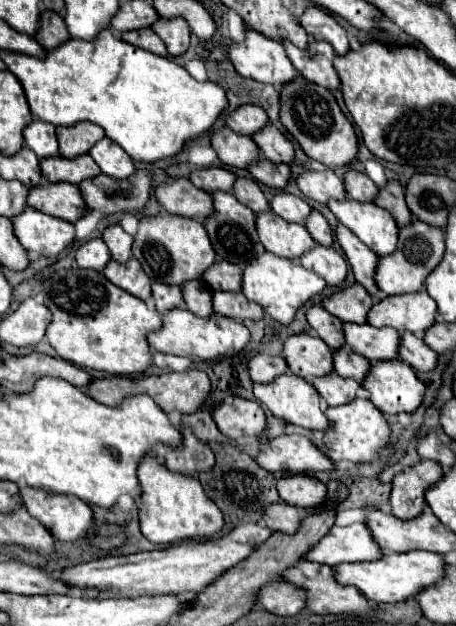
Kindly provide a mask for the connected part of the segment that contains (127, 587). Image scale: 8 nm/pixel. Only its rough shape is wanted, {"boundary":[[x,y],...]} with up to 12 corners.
{"boundary":[[271,536],[219,540],[109,556],[57,578],[97,598],[201,592]]}

